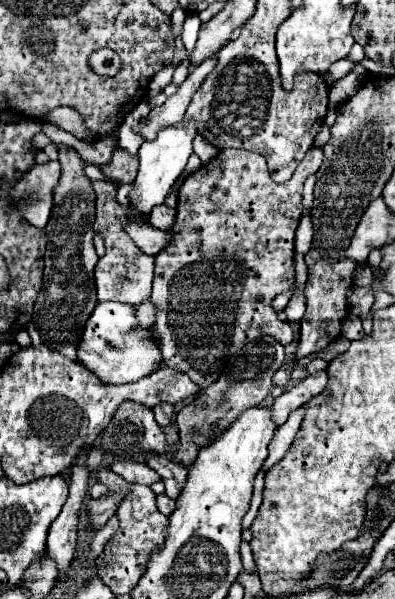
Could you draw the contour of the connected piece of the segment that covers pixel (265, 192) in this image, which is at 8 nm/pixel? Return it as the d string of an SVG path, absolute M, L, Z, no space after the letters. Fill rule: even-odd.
M228 148L228 150L222 150L214 160L210 160L208 164L204 164L198 172L190 174L184 184L180 186L178 190L178 206L176 206L176 222L172 224L170 228L170 238L172 238L172 246L166 248L164 252L160 252L156 256L156 268L154 268L154 284L152 284L152 302L156 304L158 308L158 314L156 314L156 330L162 338L162 356L164 356L164 364L168 368L176 368L180 372L184 372L194 384L198 384L200 392L204 392L204 388L208 388L208 384L216 382L218 376L220 376L220 366L222 362L232 354L232 352L238 352L240 348L244 348L244 344L260 338L260 336L274 336L280 344L288 346L292 342L292 328L288 326L288 322L280 322L276 312L272 310L272 300L282 294L282 292L288 292L288 290L294 290L294 282L296 282L296 272L294 272L294 232L300 224L300 216L302 216L302 186L304 186L304 180L318 172L320 164L322 164L322 150L320 148L310 148L308 154L302 158L302 162L298 164L294 176L284 182L284 184L276 184L270 174L268 174L268 168L266 168L266 160L262 154L256 154L256 152L248 152L248 150L234 150L234 148Z

